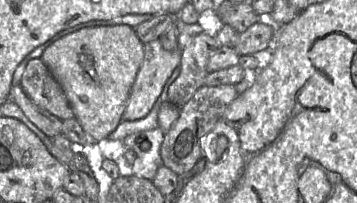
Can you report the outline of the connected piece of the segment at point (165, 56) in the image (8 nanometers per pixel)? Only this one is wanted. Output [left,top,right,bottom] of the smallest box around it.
[122,40,181,120]

